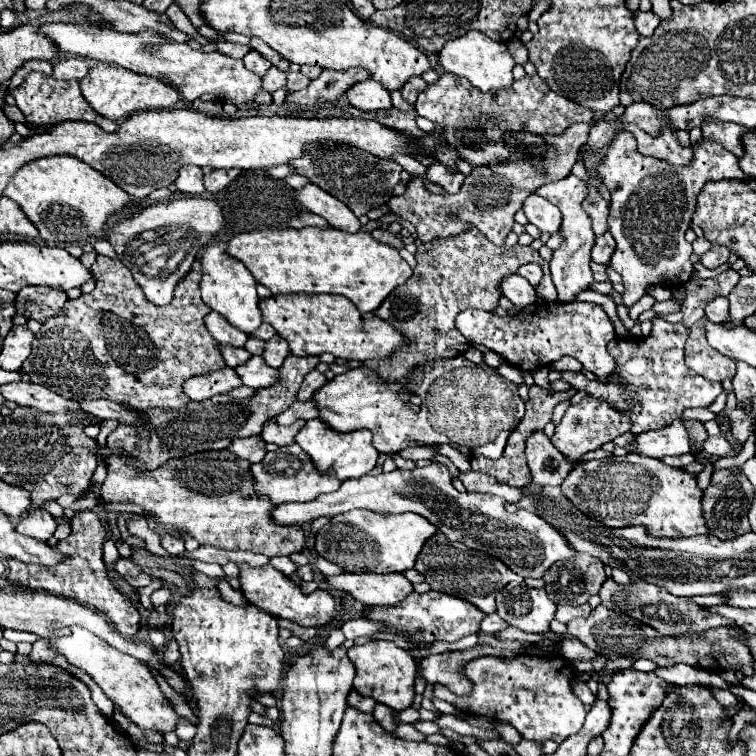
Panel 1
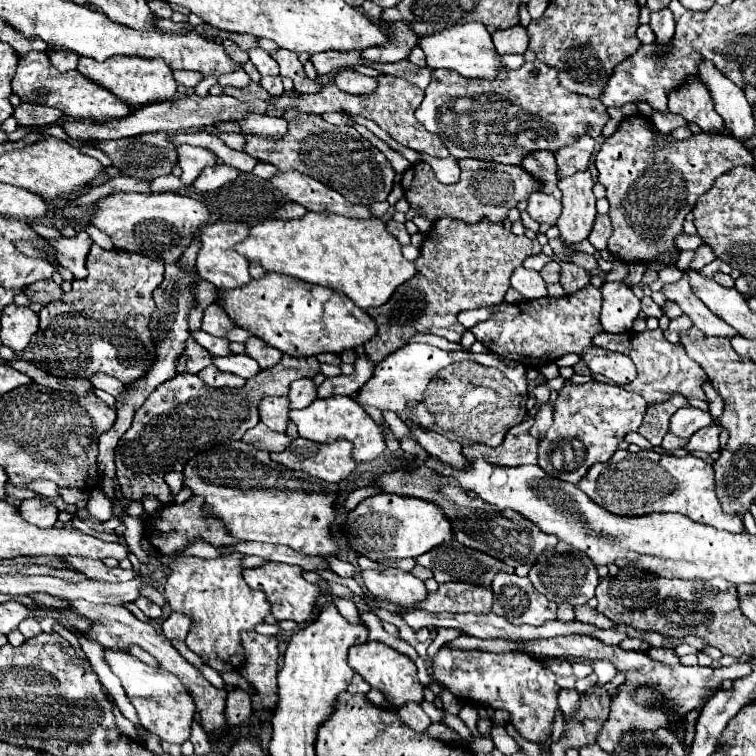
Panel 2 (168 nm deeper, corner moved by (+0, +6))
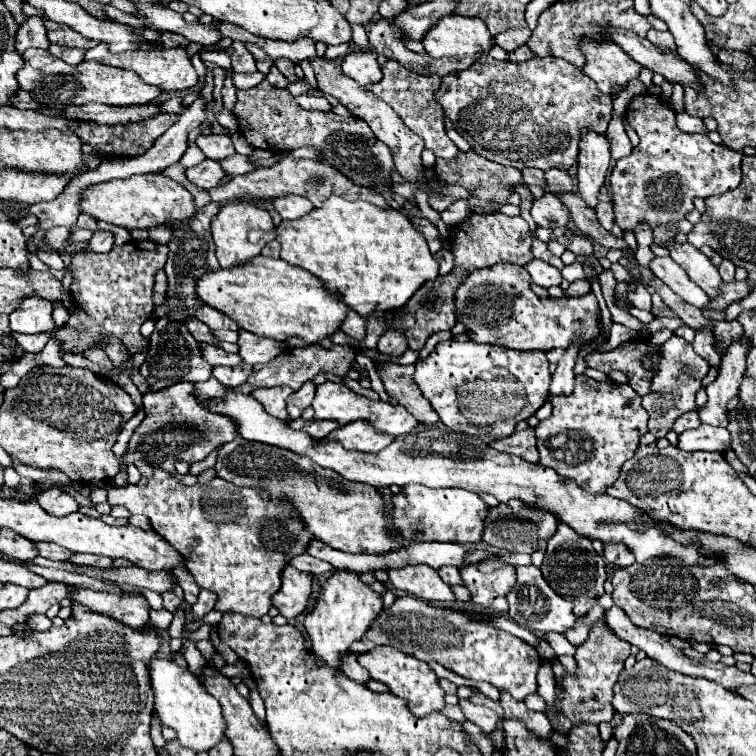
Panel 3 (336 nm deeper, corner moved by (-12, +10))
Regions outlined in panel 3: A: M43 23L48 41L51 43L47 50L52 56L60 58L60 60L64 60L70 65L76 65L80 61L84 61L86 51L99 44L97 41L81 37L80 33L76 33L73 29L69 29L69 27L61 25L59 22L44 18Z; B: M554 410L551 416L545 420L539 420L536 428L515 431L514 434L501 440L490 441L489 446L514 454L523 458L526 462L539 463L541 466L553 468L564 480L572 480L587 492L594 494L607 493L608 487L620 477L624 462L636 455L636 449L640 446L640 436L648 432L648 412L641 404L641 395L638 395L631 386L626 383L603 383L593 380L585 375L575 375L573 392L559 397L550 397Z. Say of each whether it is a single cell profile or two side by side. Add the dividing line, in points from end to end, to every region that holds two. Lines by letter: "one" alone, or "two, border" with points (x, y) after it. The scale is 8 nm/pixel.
A: two, border (51, 44), (58, 43), (60, 45), (81, 47), (86, 50)
B: two, border (533, 429), (536, 446), (539, 462)

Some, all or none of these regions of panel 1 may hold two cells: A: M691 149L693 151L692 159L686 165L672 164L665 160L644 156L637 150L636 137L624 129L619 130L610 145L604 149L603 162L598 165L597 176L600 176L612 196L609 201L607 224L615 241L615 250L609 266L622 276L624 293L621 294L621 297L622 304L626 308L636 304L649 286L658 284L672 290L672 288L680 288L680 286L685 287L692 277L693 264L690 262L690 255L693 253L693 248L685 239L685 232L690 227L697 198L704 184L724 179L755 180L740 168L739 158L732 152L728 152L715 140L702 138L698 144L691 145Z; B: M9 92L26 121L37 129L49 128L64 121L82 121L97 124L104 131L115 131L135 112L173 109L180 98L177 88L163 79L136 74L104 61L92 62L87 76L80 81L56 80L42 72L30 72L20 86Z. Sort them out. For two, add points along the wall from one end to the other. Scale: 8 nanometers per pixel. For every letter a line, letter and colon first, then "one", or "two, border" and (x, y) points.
A: one
B: two, border (79, 81), (78, 85), (81, 93), (88, 103), (101, 115), (119, 124)

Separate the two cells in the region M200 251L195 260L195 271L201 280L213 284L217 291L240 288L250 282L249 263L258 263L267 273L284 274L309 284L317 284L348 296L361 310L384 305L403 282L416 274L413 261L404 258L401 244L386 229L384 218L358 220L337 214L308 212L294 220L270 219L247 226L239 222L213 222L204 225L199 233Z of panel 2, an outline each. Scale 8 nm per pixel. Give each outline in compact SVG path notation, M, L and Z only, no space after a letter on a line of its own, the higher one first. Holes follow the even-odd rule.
M308 212L294 220L270 219L249 227L248 237L235 246L248 263L258 263L267 273L284 274L309 284L317 284L348 296L361 310L384 305L403 282L416 274L413 261L404 258L401 244L386 229L384 218L358 220L337 214Z
M217 221L204 225L199 233L198 240L201 247L195 260L195 271L198 277L213 284L220 292L227 292L248 284L251 280L248 259L238 254L235 249L236 243L245 240L248 233L249 226L239 222Z

